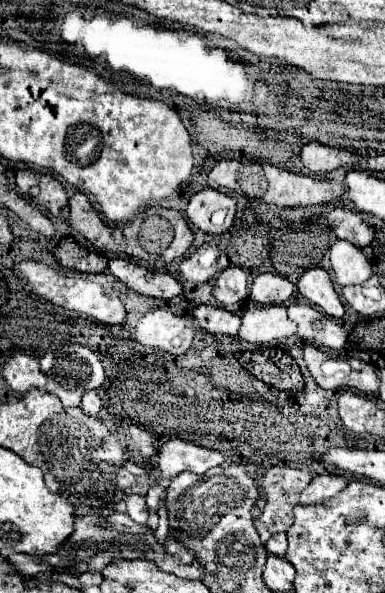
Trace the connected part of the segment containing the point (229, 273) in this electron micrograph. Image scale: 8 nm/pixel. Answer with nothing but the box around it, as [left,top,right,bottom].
[214,267,248,305]

